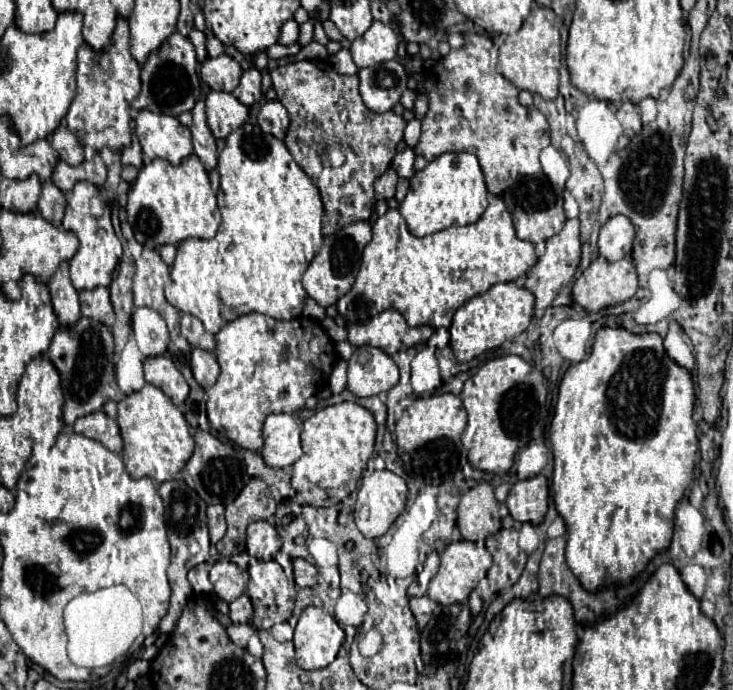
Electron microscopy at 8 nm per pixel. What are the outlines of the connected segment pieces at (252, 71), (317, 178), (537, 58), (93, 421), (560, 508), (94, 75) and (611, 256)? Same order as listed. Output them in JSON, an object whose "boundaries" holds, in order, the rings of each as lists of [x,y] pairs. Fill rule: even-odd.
{"boundaries":[[[[249,68],[243,72],[239,86],[233,90],[233,96],[243,102],[245,106],[251,106],[261,100],[261,72],[257,68]]],[[[297,60],[297,62],[291,62],[287,66],[277,66],[275,70],[271,70],[271,78],[273,78],[273,88],[277,92],[277,100],[287,108],[289,112],[289,118],[291,118],[291,124],[289,124],[289,130],[287,130],[287,136],[285,136],[285,144],[289,148],[289,152],[293,154],[295,162],[305,170],[305,174],[315,182],[315,186],[319,188],[321,192],[321,198],[323,198],[323,206],[325,206],[325,222],[323,224],[323,234],[333,234],[337,232],[339,228],[355,222],[355,220],[367,220],[371,216],[371,208],[373,208],[373,200],[375,200],[375,192],[373,192],[373,182],[389,168],[393,156],[395,156],[395,150],[397,150],[397,144],[399,140],[403,138],[403,126],[407,126],[407,122],[403,124],[403,116],[395,114],[393,110],[391,112],[383,112],[383,114],[375,114],[371,112],[367,106],[363,106],[363,100],[361,100],[361,94],[359,94],[359,76],[341,76],[339,72],[335,72],[333,66],[329,64],[319,64],[315,60]]],[[[537,8],[527,16],[521,30],[509,34],[499,46],[497,72],[513,82],[519,90],[529,90],[531,94],[541,94],[545,100],[555,100],[559,94],[561,59],[557,16],[551,8]]],[[[97,410],[93,414],[87,414],[87,416],[79,418],[73,428],[75,428],[77,434],[99,440],[103,446],[107,446],[113,452],[123,450],[123,440],[121,440],[121,434],[119,434],[119,426],[103,410]]],[[[603,326],[595,334],[591,354],[583,362],[571,364],[567,368],[567,372],[563,374],[549,436],[550,445],[553,448],[553,458],[555,458],[555,468],[553,468],[551,477],[551,492],[555,508],[565,518],[565,524],[567,524],[567,564],[569,564],[571,572],[579,578],[583,588],[595,592],[597,588],[607,586],[613,580],[629,582],[633,576],[637,576],[647,566],[647,562],[657,552],[665,550],[671,544],[675,506],[683,498],[685,488],[691,484],[691,476],[693,476],[693,468],[695,468],[695,454],[697,454],[697,446],[699,446],[697,424],[693,420],[693,400],[695,400],[695,384],[691,380],[691,372],[667,356],[667,352],[663,348],[663,338],[657,332],[635,334],[627,328]]],[[[117,16],[117,26],[103,50],[93,50],[87,42],[81,44],[77,52],[77,94],[65,120],[83,146],[87,144],[93,150],[101,150],[105,146],[121,150],[131,144],[129,106],[141,88],[139,72],[139,62],[129,52],[129,22],[123,16]],[[95,66],[101,70],[93,70]]],[[[623,214],[609,218],[599,232],[599,254],[605,260],[621,260],[631,252],[635,240],[635,228],[631,220]]]]}

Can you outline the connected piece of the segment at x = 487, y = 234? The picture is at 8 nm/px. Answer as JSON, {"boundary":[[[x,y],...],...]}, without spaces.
{"boundary":[[[491,196],[485,214],[467,226],[451,226],[441,232],[429,234],[425,238],[413,236],[398,209],[389,208],[385,216],[379,216],[373,224],[373,238],[363,250],[363,260],[353,288],[339,298],[337,310],[339,316],[351,324],[363,324],[369,316],[377,316],[389,308],[401,312],[411,326],[431,326],[431,328],[449,328],[455,310],[459,310],[467,300],[485,292],[497,282],[513,282],[517,276],[523,276],[535,264],[535,246],[519,240],[511,224],[511,214],[507,212],[499,196]]]}

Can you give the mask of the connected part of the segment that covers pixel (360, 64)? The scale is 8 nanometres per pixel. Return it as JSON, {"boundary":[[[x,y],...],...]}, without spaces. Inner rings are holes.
{"boundary":[[[375,20],[373,26],[363,36],[353,40],[349,50],[351,50],[353,62],[361,70],[385,60],[393,60],[397,56],[397,44],[399,44],[399,38],[391,30],[391,26]]]}

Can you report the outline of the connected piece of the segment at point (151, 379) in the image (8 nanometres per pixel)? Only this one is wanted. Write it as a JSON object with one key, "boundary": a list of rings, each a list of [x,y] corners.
{"boundary":[[[167,354],[145,358],[143,366],[145,366],[145,380],[149,384],[155,384],[157,388],[161,388],[177,406],[185,402],[189,394],[189,386],[183,374],[179,372],[179,368],[175,366],[175,362]]]}

